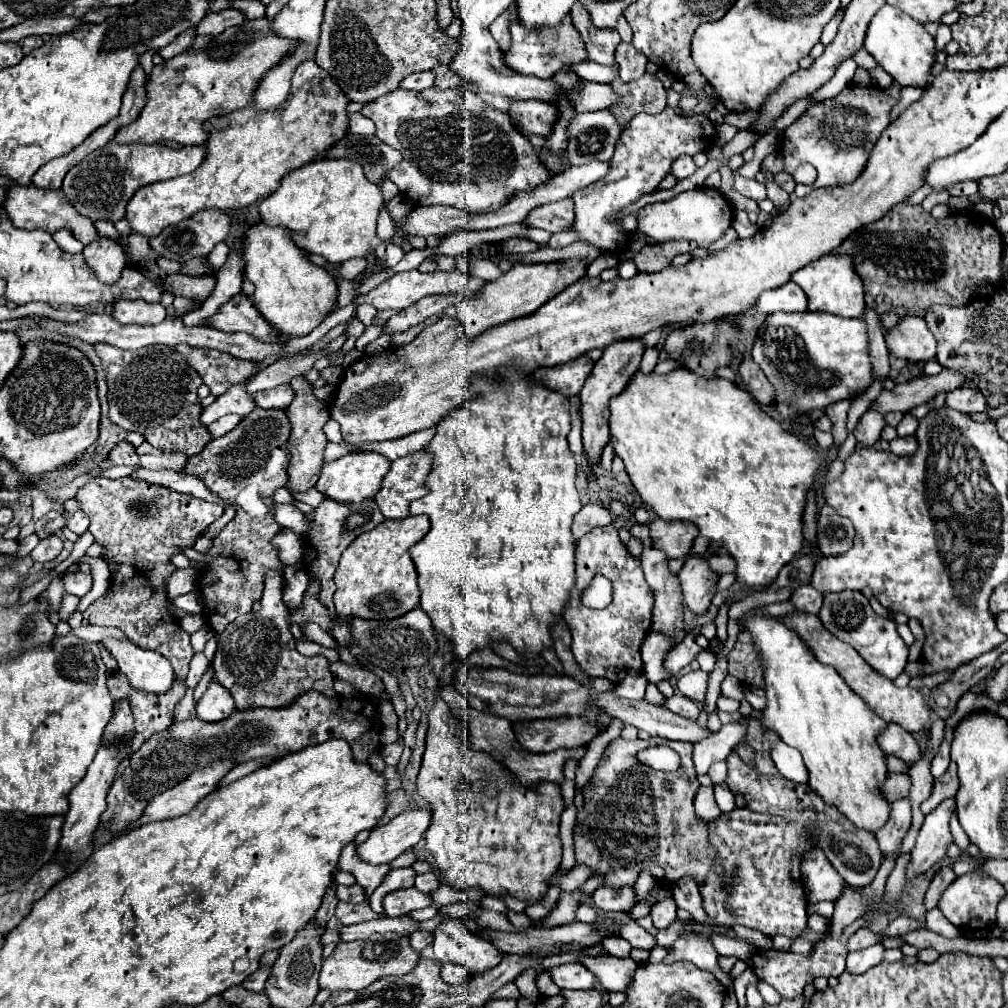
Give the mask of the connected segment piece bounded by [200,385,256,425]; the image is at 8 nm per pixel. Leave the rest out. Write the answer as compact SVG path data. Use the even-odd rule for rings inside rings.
M234 385L230 387L224 395L220 395L210 407L206 407L200 415L200 423L210 425L212 421L216 421L218 417L226 415L226 413L238 413L240 417L244 417L244 413L248 415L254 409L254 401L252 397L246 393L244 385Z

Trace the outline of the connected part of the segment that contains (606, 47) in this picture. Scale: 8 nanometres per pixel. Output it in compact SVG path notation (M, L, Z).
M576 3L572 7L572 23L576 27L576 31L580 33L584 45L586 45L586 53L590 61L596 61L600 65L616 65L616 45L620 43L620 35L616 29L596 29L590 23L590 15L586 11L584 5Z

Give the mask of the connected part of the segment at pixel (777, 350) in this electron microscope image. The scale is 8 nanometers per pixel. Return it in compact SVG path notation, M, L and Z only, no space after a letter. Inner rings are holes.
M774 313L768 315L762 329L758 331L752 357L762 367L766 377L772 381L776 389L776 409L780 411L782 419L788 421L806 421L802 415L812 409L826 409L828 405L852 399L864 393L872 383L872 359L868 355L868 325L864 319L844 319L840 315L828 313Z

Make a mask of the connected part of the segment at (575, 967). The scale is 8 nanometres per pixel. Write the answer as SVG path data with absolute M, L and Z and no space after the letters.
M568 963L568 965L554 967L550 969L550 975L560 989L582 989L582 991L594 989L598 981L596 975L582 963Z

